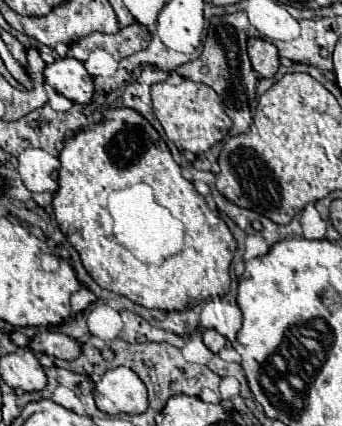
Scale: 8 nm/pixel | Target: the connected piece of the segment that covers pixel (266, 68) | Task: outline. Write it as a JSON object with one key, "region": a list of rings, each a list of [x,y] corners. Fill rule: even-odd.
{"region":[[[261,37],[249,39],[247,47],[249,47],[249,59],[253,63],[253,69],[263,77],[273,77],[279,69],[277,47],[271,41],[265,41]]]}

